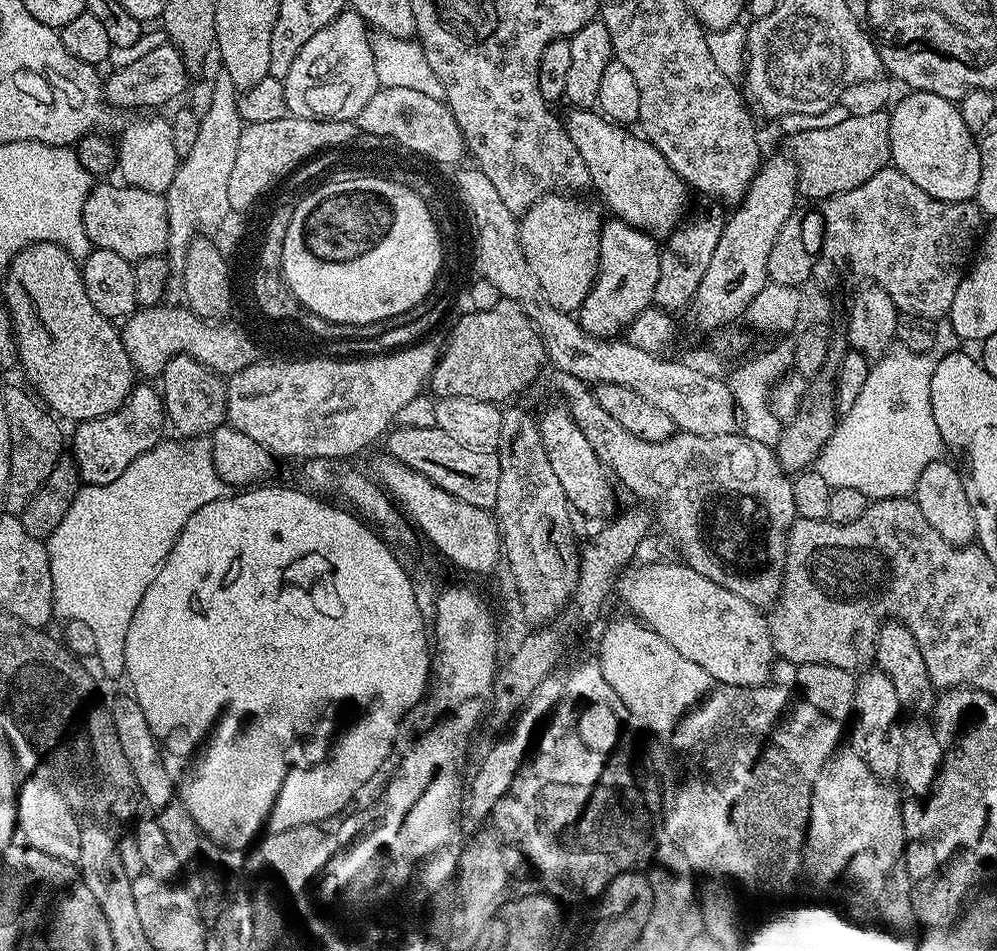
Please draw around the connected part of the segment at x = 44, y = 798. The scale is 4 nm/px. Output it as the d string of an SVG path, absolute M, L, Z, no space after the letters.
M33 775L25 780L28 781L19 785L14 801L16 823L23 843L34 850L42 850L42 854L50 854L50 858L58 858L62 862L75 865L78 850L82 850L82 824L81 821L76 821L77 813L68 803L68 799L56 789L55 784L44 777Z

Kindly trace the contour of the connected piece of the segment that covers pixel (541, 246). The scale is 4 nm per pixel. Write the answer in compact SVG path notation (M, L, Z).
M550 192L524 209L518 220L522 254L526 254L526 262L530 262L530 270L534 270L534 278L542 286L542 294L550 306L569 314L580 309L596 281L596 271L600 269L600 230L605 221L600 216L599 203L580 199L584 198Z

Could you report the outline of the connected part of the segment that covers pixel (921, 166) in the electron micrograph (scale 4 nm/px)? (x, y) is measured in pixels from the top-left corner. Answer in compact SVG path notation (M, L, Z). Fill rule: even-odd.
M912 90L907 94L895 101L890 112L891 163L914 186L922 186L930 198L946 202L972 200L978 190L980 146L966 122L962 122L959 107L933 92Z

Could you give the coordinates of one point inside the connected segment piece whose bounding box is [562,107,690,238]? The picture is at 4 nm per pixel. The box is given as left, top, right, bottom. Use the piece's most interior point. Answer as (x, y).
(637, 184)

